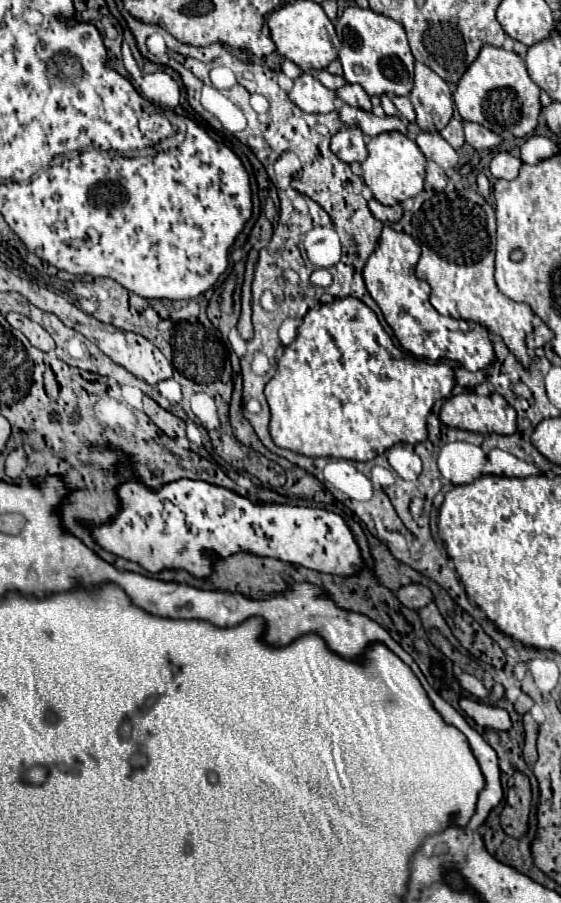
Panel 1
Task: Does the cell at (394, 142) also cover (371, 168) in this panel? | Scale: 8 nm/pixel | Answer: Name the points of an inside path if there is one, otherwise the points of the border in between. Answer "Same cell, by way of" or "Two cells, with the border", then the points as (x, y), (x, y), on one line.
Same cell, by way of (382, 144)

